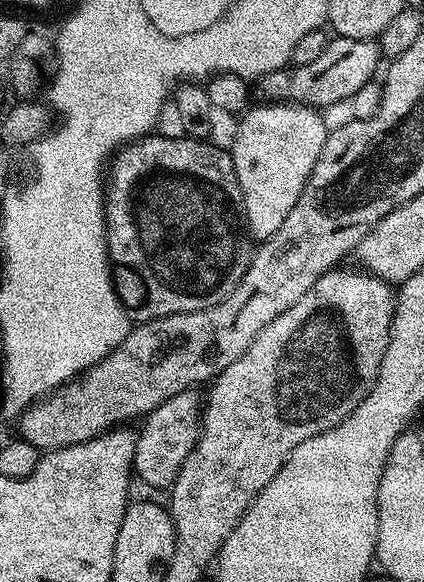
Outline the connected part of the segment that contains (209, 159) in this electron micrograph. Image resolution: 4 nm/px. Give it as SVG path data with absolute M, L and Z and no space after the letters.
M150 135L142 137L139 141L130 141L129 144L121 146L114 152L107 165L107 176L103 181L103 204L105 207L105 246L109 249L109 260L111 262L111 276L113 288L117 290L117 298L125 306L130 314L137 313L136 320L154 321L167 315L179 315L191 311L203 311L207 307L215 307L235 287L249 269L250 260L255 252L251 244L251 238L247 232L245 218L241 207L241 192L233 166L233 154L228 148L220 149L217 145L209 145L208 140L193 140L186 135L179 137L157 137Z

